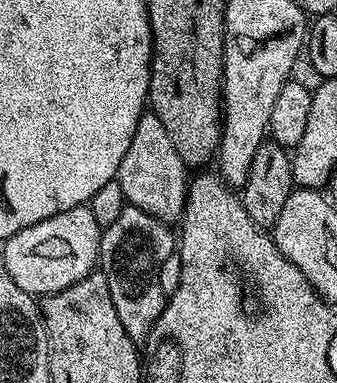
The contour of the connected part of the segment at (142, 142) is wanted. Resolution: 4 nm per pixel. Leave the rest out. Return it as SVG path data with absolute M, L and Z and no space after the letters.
M145 113L138 121L130 149L126 149L122 165L118 165L115 182L122 185L122 193L131 206L150 213L163 223L175 224L183 216L190 175L182 157L178 157L178 149L174 149L174 141L170 141L170 133L166 133L166 125L162 125L156 115Z

